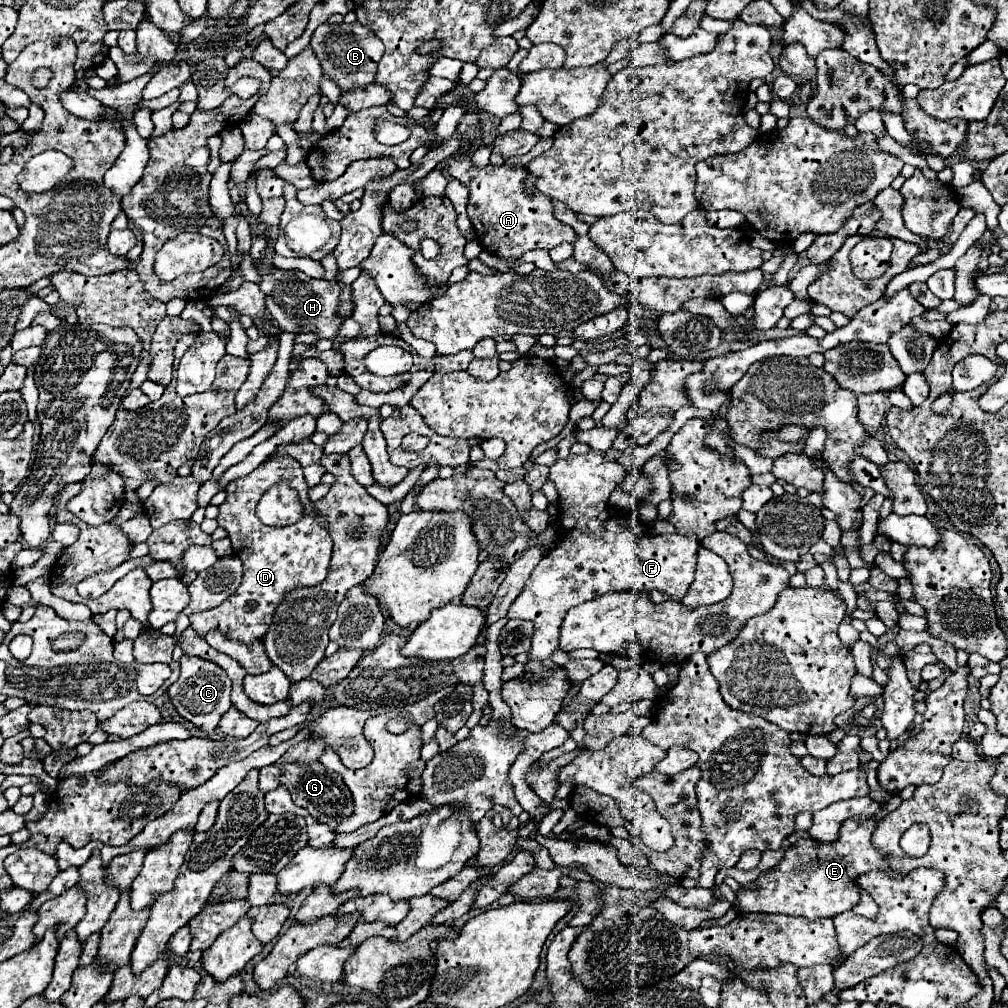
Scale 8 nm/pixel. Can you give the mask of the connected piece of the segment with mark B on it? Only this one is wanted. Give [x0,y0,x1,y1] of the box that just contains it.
[311,21,381,91]

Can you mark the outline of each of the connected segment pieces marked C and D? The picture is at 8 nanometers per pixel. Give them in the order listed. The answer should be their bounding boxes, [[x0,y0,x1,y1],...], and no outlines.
[[167,655,231,731],[189,457,333,643]]

